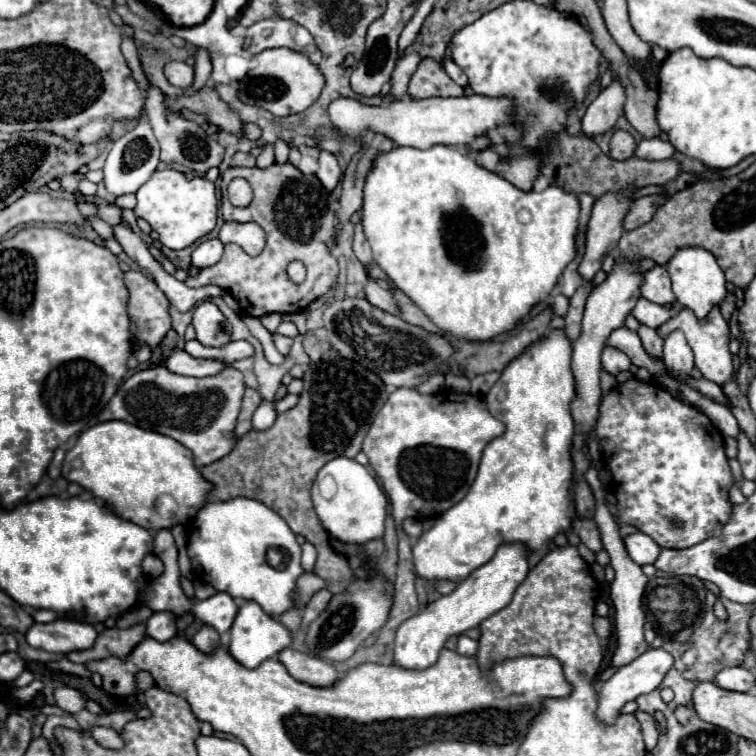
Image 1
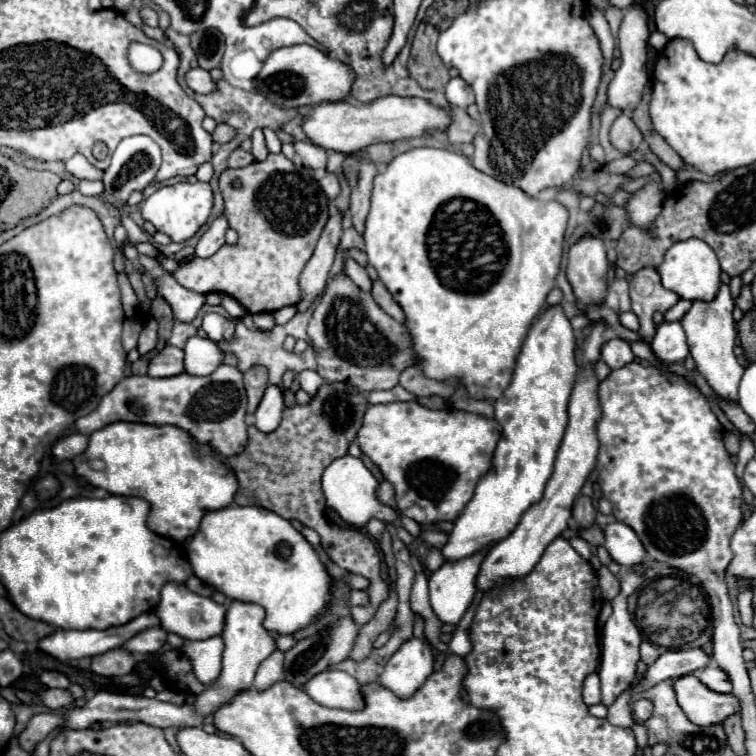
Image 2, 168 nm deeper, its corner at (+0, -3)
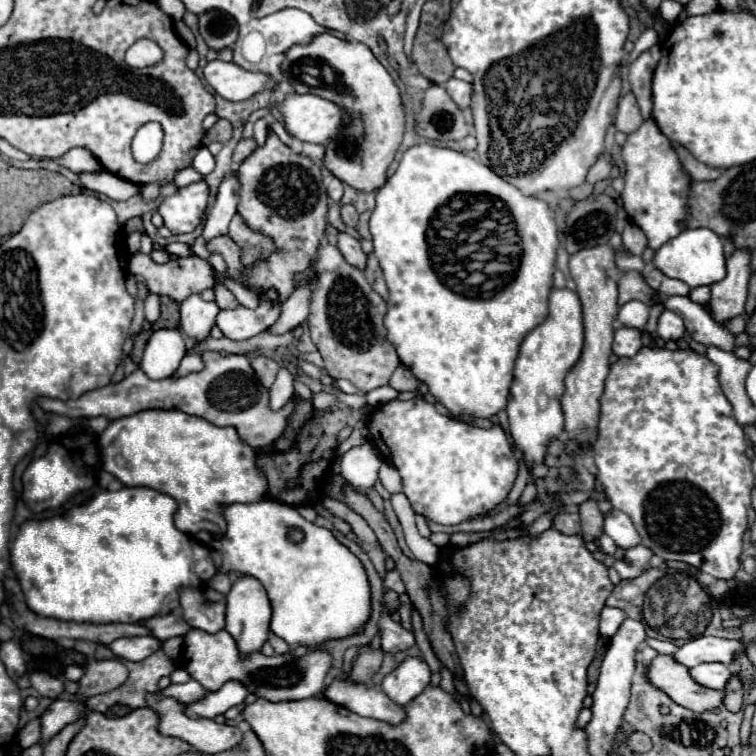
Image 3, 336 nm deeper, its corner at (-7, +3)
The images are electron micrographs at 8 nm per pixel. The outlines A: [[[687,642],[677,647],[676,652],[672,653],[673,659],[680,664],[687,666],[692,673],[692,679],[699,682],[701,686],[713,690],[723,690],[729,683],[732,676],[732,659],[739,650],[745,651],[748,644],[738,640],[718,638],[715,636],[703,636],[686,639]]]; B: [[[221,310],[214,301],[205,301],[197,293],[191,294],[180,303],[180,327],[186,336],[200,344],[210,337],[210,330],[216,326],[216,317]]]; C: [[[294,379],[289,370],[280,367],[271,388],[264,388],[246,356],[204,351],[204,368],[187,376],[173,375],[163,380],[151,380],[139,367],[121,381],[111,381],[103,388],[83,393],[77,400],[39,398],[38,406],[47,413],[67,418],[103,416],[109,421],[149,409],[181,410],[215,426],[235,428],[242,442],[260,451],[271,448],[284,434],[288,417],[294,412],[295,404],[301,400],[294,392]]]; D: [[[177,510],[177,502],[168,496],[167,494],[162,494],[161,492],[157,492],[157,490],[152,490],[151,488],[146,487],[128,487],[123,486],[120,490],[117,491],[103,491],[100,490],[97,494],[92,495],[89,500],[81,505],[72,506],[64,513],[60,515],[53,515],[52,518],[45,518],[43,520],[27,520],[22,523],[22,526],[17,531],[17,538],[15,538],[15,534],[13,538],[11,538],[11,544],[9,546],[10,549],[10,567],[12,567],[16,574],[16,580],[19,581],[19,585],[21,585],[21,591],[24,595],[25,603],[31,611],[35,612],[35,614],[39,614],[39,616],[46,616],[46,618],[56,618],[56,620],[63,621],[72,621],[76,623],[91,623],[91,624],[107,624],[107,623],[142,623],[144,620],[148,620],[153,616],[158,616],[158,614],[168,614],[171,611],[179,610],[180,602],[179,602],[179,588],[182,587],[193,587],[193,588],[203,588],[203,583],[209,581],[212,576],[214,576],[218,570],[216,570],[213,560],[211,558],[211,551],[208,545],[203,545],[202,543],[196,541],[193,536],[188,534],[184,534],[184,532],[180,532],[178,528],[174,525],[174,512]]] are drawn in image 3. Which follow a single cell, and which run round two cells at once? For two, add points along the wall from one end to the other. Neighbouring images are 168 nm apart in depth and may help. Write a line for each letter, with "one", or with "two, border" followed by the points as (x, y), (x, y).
A: two, border (730, 666), (721, 661), (711, 661), (698, 663), (690, 669)
B: one
C: two, border (268, 389), (269, 406), (274, 411), (284, 406), (295, 396)
D: one

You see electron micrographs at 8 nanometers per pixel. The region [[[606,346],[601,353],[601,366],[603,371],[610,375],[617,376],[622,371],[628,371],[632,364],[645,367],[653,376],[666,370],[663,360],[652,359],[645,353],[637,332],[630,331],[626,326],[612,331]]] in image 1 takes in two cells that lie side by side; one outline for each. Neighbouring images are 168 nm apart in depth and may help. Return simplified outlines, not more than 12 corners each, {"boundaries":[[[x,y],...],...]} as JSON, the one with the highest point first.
{"boundaries":[[[626,326],[610,333],[606,346],[625,353],[636,367],[655,376],[666,370],[663,360],[652,359],[637,332]],[[614,347],[601,353],[603,371],[617,376],[632,363],[625,353]]]}

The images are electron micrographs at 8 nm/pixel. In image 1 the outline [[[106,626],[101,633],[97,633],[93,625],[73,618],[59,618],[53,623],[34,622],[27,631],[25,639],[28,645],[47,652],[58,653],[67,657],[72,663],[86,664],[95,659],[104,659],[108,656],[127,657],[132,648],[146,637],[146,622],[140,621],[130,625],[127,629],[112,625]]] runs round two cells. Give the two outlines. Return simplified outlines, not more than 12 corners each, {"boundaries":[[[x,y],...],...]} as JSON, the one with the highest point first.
{"boundaries":[[[73,618],[34,622],[28,645],[66,656],[98,633]],[[146,622],[127,629],[112,625],[89,649],[72,651],[72,663],[127,657],[146,637]]]}

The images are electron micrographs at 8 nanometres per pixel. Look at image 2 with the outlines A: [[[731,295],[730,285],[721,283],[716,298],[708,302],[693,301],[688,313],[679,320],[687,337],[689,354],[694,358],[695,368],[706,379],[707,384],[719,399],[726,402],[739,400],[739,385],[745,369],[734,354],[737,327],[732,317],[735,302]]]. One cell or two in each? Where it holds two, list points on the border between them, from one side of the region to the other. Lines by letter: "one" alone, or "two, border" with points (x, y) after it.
A: one

